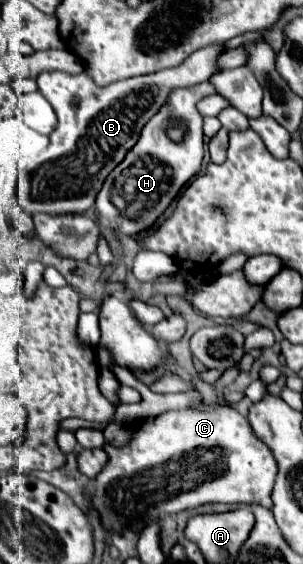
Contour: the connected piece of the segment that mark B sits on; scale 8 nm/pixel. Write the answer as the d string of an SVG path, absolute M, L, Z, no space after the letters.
M212 44L206 48L200 48L198 52L190 54L180 66L166 68L162 72L126 78L120 82L114 82L106 88L98 88L86 72L78 76L70 76L66 72L44 72L38 76L38 90L44 94L44 98L52 104L58 126L50 134L48 148L28 166L28 172L22 172L20 184L18 184L18 200L26 214L80 214L94 206L96 196L106 180L106 176L124 160L126 152L136 144L142 126L168 102L168 96L176 88L188 88L196 86L200 82L206 82L216 72L216 56L222 52L222 44Z

